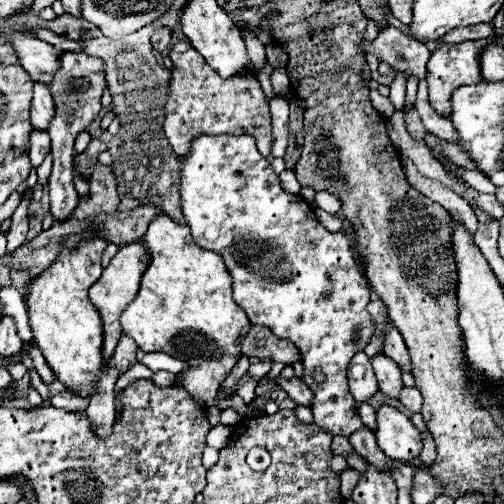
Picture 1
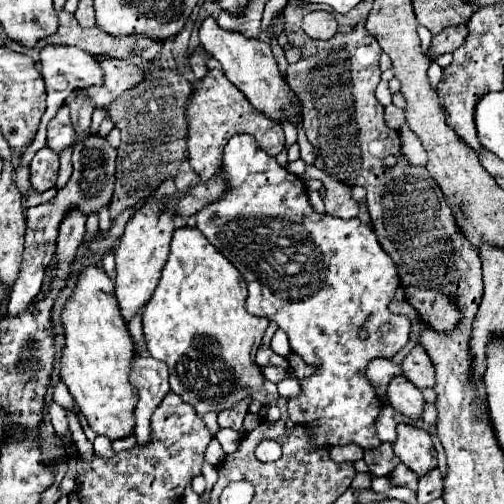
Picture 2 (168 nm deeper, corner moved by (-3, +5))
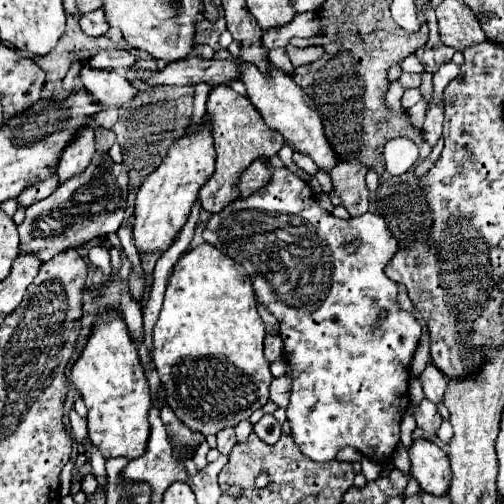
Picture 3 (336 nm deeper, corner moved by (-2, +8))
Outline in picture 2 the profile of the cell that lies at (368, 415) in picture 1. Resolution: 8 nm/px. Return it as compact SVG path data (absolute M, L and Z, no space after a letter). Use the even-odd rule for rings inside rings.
M385 405L383 411L379 413L377 431L379 431L381 441L395 443L395 439L397 439L397 421L395 421L395 411L393 411L391 405Z

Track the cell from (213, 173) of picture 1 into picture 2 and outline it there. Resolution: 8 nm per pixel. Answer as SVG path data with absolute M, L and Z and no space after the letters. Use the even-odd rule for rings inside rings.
M253 135L231 137L223 153L223 173L227 175L231 189L219 201L195 215L197 229L247 279L247 311L275 321L279 329L287 333L291 351L295 351L305 363L319 367L317 373L301 381L301 395L287 401L289 419L311 431L311 447L315 449L347 443L355 443L363 449L379 447L381 439L377 437L375 419L383 401L377 397L365 369L369 361L377 357L391 359L397 355L407 345L411 333L411 319L387 309L399 285L393 259L379 245L375 231L359 219L345 221L333 215L319 215L307 199L303 179L289 173L275 161L275 157L267 155ZM383 325L389 327L385 335L381 335ZM359 329L369 331L369 341L359 339Z

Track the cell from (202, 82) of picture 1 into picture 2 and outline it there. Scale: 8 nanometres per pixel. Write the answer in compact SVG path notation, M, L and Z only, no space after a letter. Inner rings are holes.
M209 71L209 75L199 83L193 91L193 97L187 107L187 123L189 123L189 161L193 169L199 173L201 181L209 181L211 177L219 175L223 167L223 149L233 135L249 133L257 139L257 143L271 155L279 155L285 147L283 127L271 121L267 115L261 115L251 107L247 97L223 75L223 71Z

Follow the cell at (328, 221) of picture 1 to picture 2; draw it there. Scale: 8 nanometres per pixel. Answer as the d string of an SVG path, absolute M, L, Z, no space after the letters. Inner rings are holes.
M307 164L302 179L304 183L311 179L317 179L323 183L323 187L325 187L323 201L325 201L325 209L327 209L329 215L335 215L335 217L341 217L341 219L357 217L359 201L351 197L351 187L349 185L345 185L345 183L341 183L337 179L331 179L321 169Z

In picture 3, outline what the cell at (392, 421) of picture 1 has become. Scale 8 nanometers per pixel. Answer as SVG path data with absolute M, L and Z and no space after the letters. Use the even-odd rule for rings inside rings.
M414 440L408 448L410 474L424 492L442 496L450 486L450 464L446 452L430 440Z

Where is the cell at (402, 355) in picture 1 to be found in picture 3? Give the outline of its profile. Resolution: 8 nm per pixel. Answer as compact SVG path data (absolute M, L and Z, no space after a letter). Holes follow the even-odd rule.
M432 362L426 364L424 372L420 374L420 384L422 384L422 390L424 390L424 396L428 400L432 400L434 404L442 400L444 396L444 390L446 390L446 376L442 376L442 372L438 372L438 368L434 368Z

